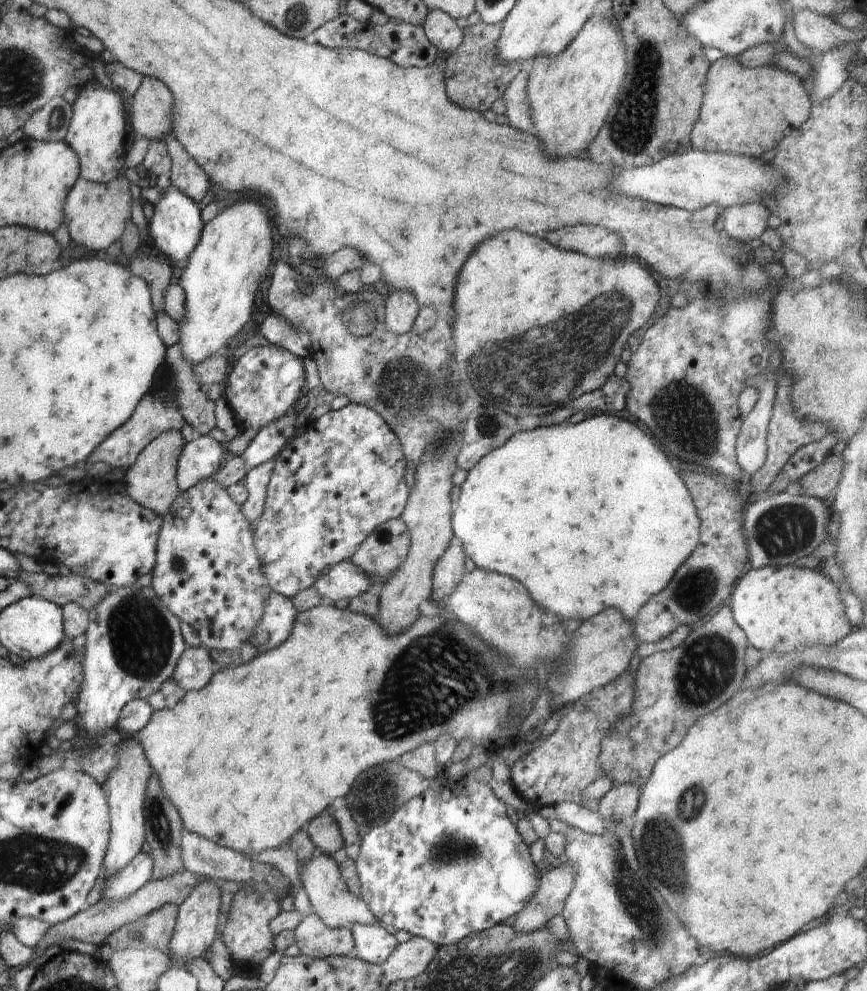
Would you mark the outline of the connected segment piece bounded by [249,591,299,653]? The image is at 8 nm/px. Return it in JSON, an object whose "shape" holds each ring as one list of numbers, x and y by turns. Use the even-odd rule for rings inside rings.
{"shape":[[270,592,270,596,266,598,264,614,258,622,257,630,250,634,249,643,258,648,258,653,280,646,290,636,298,613,290,598]]}

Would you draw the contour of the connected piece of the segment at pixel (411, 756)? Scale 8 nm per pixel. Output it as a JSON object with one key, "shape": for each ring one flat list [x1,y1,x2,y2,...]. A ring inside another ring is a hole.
{"shape":[[424,742,418,748,404,753,398,758,400,766,412,772,418,772,420,776,424,776,427,781,432,780,442,771,436,762,436,746,435,742]]}

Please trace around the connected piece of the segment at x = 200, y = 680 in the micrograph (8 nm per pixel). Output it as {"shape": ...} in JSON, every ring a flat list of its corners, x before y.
{"shape":[[204,646,189,647,178,658,172,678,182,690,197,691,204,688,219,670,208,649]]}

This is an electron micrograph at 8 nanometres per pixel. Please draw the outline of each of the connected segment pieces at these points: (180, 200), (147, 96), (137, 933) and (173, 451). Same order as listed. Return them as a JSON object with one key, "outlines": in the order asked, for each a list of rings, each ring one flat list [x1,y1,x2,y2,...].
{"outlines":[[[172,185,166,188,160,196,160,200,153,204,154,216,150,218,150,224,147,226,149,234,152,235,155,245,162,250,164,254,172,258,175,262,174,267,180,267,182,270,188,264,190,254,200,242,202,236,203,222,199,205,190,200,186,194,182,194,176,186]],[[144,78,140,87,137,89,132,97,132,116,130,116,130,122,132,122,132,128,136,134,142,134,150,140,166,140,166,134,172,134,172,100,170,100,170,94,168,90,164,88,164,84,156,78]],[[163,904,156,910,136,918,134,922,122,925,107,938,105,944,112,951,129,948,140,950,140,947,144,946,168,953,177,914,177,905]],[[178,430,164,432,156,440,150,442,142,450,137,461,125,471,124,483,128,492,138,503,141,503,148,510,153,510,158,516,164,516,169,511,174,500,176,500,176,497,181,493,176,475,178,461,185,443,181,432,178,432]]]}

